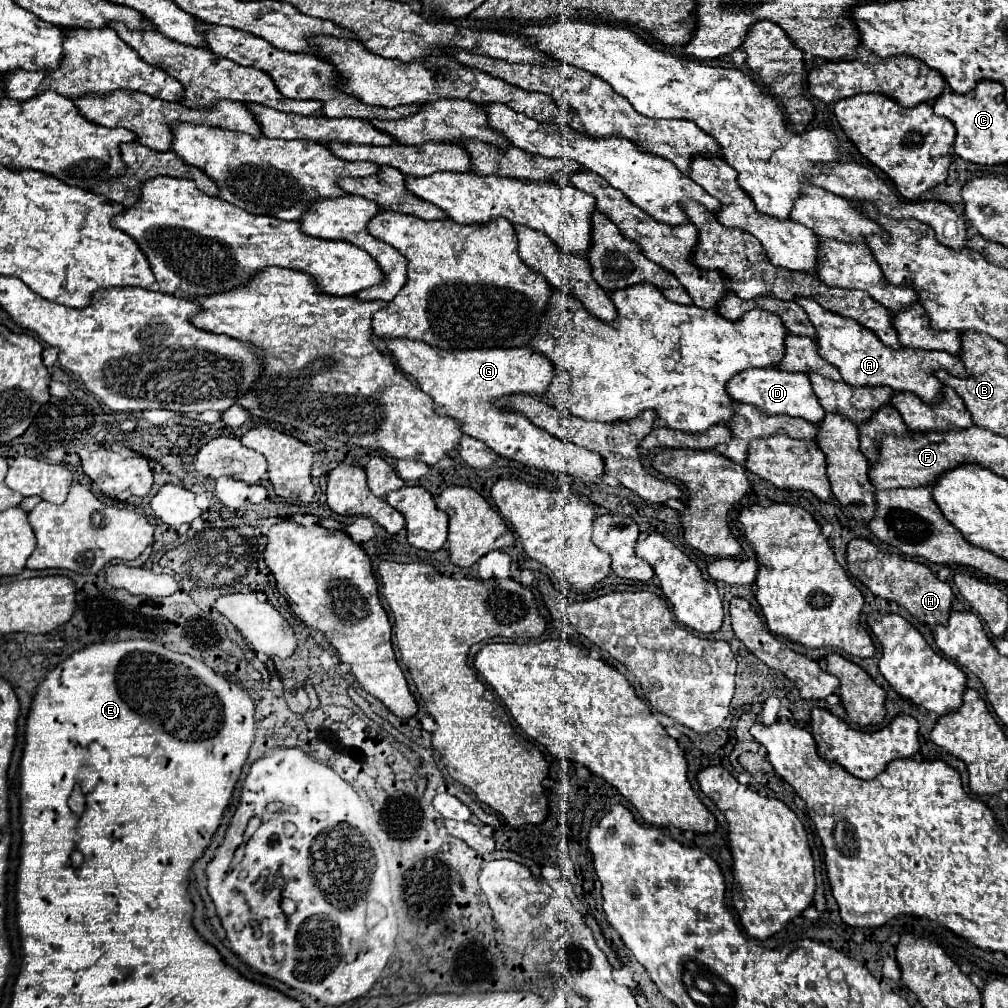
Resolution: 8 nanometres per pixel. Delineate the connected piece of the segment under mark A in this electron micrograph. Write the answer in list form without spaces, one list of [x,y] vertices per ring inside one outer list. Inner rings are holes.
[[[809,298],[797,300],[801,304],[811,320],[811,324],[817,328],[817,344],[819,354],[839,368],[843,380],[849,386],[863,386],[863,388],[875,388],[875,386],[889,386],[895,392],[913,392],[927,404],[939,404],[941,402],[941,388],[945,388],[937,378],[935,370],[947,370],[953,376],[967,376],[967,370],[959,356],[949,356],[947,352],[927,352],[927,350],[913,350],[913,348],[899,348],[891,350],[873,336],[865,326],[857,324],[855,320],[849,320],[845,316],[837,316],[835,312],[829,312],[821,308],[817,302]]]

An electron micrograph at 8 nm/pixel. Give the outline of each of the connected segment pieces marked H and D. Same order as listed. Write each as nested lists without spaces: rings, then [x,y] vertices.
[[[855,538],[847,544],[847,568],[849,572],[861,580],[875,596],[893,600],[905,610],[909,610],[919,622],[927,626],[945,624],[951,614],[951,602],[953,602],[953,590],[947,582],[941,582],[929,566],[907,560],[895,552],[883,552],[873,542]]]
[[[753,368],[747,372],[739,372],[729,380],[727,392],[743,404],[751,404],[759,408],[761,412],[773,416],[773,414],[785,414],[793,418],[803,418],[809,420],[811,424],[819,424],[825,418],[825,410],[821,408],[817,396],[813,394],[811,380],[807,374],[793,374],[793,372],[783,372],[779,368]]]

